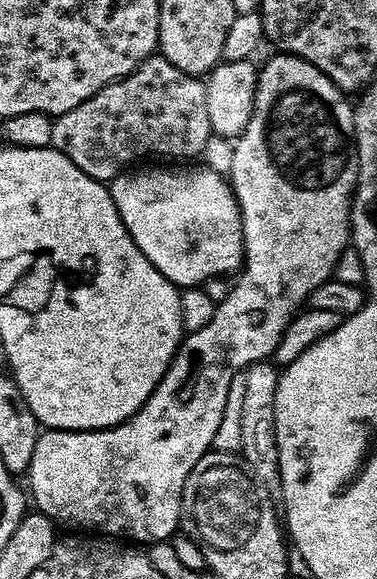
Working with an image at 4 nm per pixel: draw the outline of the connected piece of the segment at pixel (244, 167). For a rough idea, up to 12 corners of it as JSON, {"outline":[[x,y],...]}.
{"outline":[[276,54],[234,144],[244,263],[123,424],[41,431],[53,524],[159,544],[230,382],[350,244],[353,105]]}

